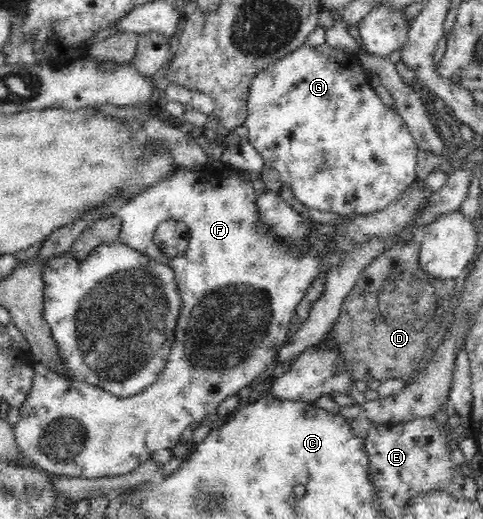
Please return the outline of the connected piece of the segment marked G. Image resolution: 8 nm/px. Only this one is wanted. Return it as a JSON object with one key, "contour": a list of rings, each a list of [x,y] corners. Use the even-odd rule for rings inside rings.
{"contour":[[[321,44],[317,47],[303,45],[286,55],[283,59],[277,60],[271,66],[266,67],[257,74],[257,78],[252,82],[247,101],[248,115],[245,120],[245,127],[249,135],[247,141],[259,155],[262,155],[264,165],[276,169],[280,173],[282,183],[291,189],[295,199],[309,209],[333,213],[338,216],[367,215],[384,209],[393,203],[397,194],[416,181],[416,155],[419,151],[417,141],[411,135],[408,125],[404,122],[396,110],[391,110],[383,104],[377,96],[375,89],[370,83],[370,78],[361,69],[356,54],[339,50],[329,44]]]}

